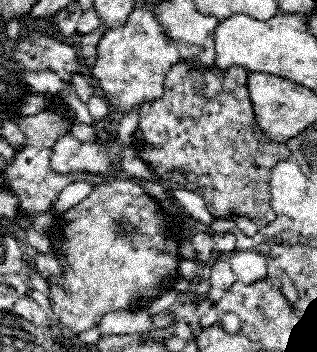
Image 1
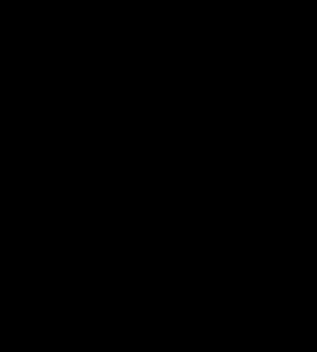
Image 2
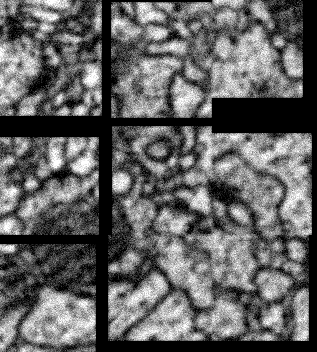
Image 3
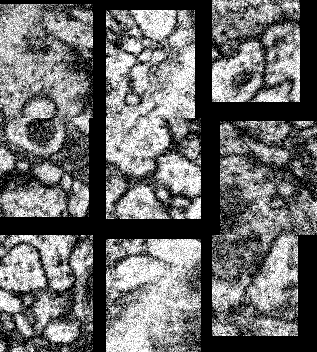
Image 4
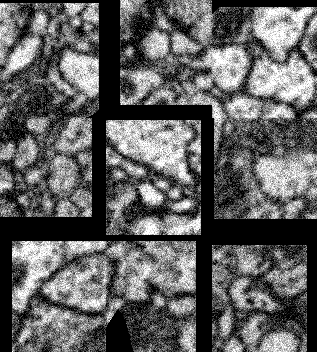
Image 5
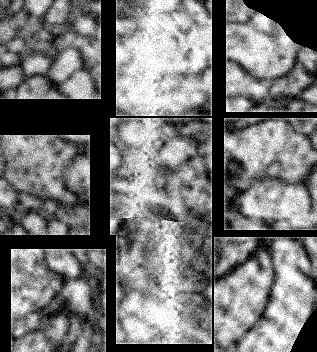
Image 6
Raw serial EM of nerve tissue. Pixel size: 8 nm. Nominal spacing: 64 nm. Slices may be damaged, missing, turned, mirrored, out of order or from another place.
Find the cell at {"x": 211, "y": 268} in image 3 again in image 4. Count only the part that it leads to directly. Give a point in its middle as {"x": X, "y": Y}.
{"x": 290, "y": 55}

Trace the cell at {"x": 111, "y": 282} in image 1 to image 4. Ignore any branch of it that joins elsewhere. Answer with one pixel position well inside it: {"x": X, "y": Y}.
{"x": 34, "y": 63}

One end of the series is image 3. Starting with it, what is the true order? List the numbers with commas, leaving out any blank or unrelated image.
3, 6, 5, 4, 1

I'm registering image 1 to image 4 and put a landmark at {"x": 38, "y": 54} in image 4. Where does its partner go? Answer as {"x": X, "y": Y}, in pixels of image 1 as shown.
{"x": 97, "y": 281}

